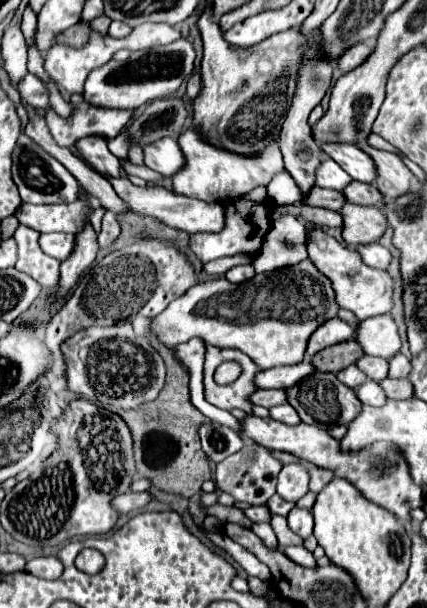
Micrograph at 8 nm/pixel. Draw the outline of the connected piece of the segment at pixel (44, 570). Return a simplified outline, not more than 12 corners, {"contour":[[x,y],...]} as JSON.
{"contour":[[57,556],[29,560],[27,570],[37,578],[57,580],[63,564]]}

